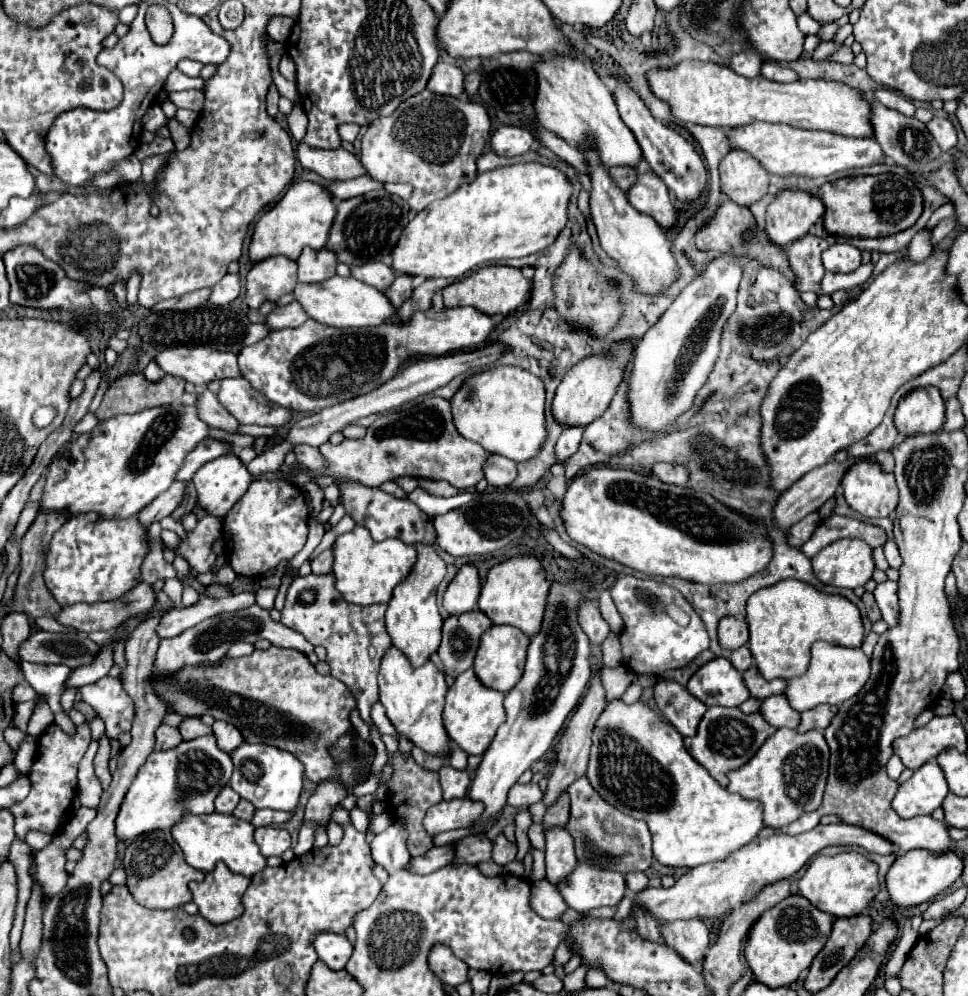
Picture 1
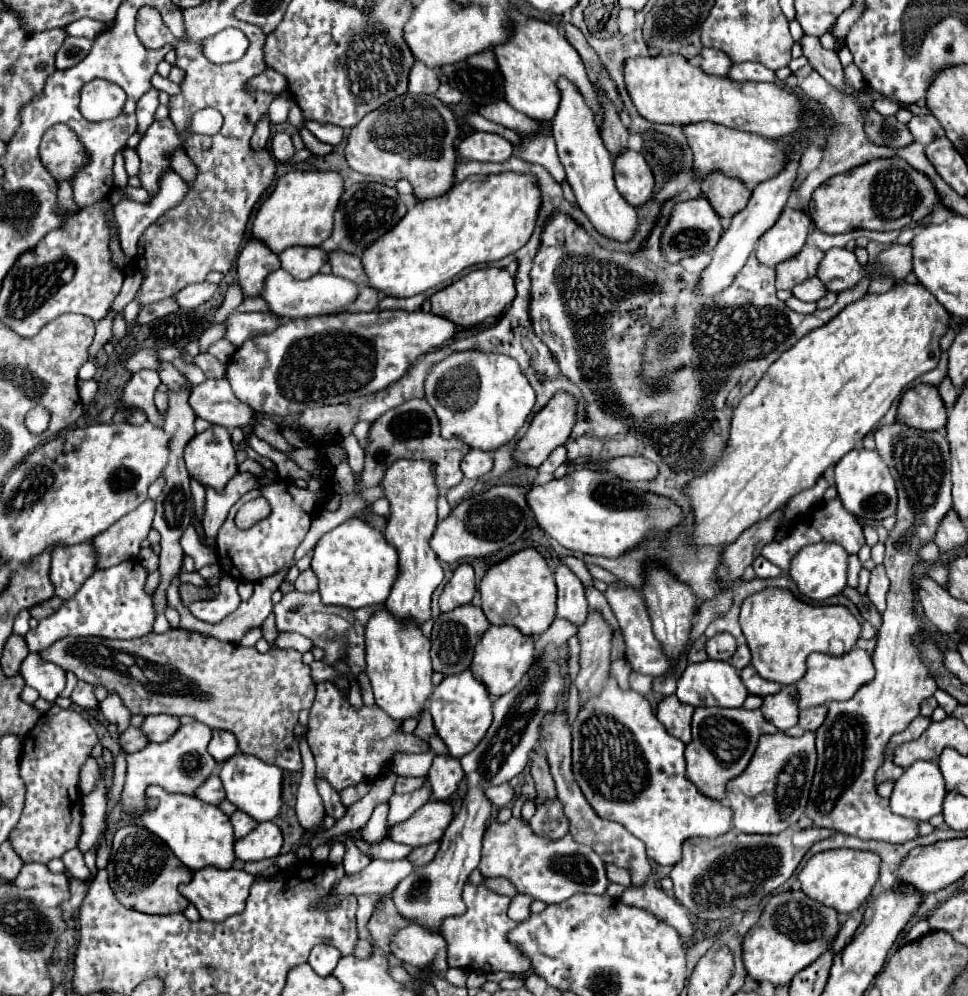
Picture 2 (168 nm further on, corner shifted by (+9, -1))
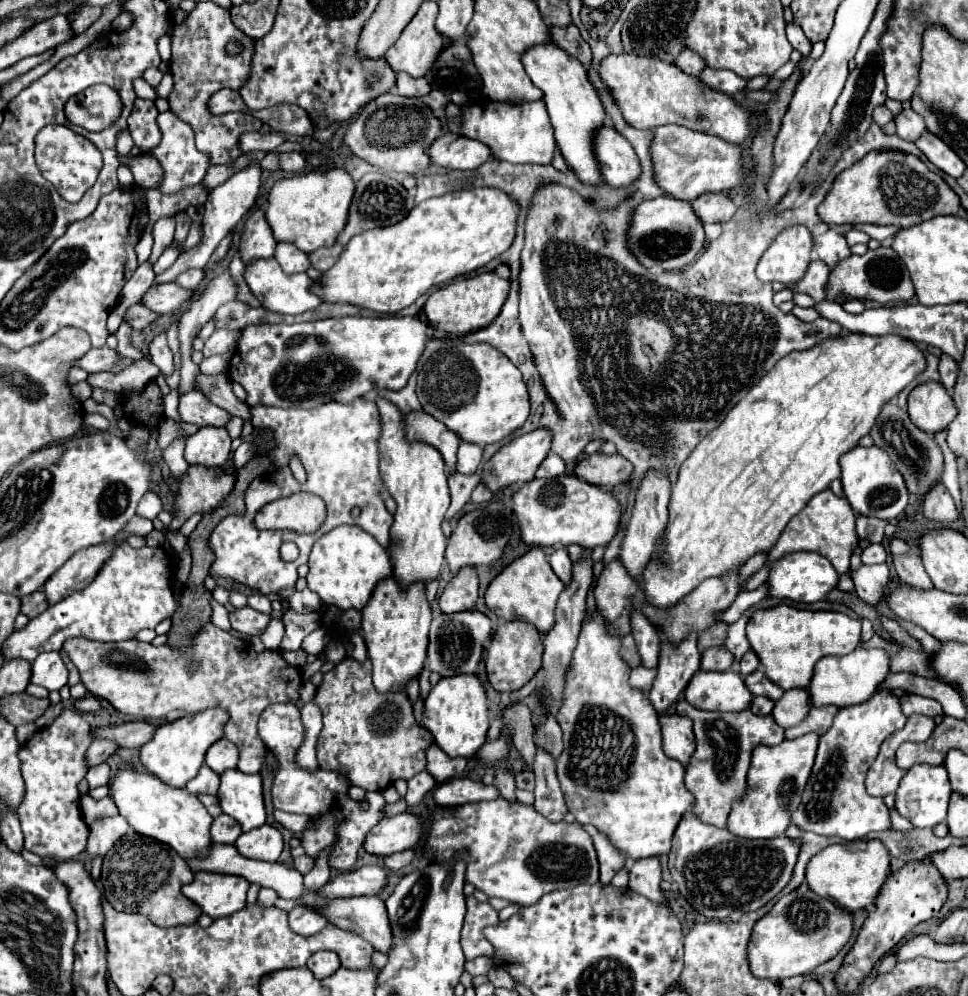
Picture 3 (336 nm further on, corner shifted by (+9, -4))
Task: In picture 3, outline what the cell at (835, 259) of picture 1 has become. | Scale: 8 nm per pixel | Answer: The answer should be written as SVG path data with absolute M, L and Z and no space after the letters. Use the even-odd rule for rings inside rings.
M879 247L875 251L867 251L861 257L851 255L847 259L841 259L829 273L829 281L825 287L825 301L829 303L837 303L839 299L871 299L879 303L889 303L909 301L913 295L915 291L907 267L903 267L899 255L891 247Z

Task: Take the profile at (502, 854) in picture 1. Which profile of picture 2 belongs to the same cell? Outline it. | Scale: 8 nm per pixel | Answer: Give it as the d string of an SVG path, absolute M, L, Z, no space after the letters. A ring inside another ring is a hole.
M509 818L507 822L499 820L489 822L483 834L483 856L479 872L485 878L505 876L515 884L519 894L527 894L545 904L565 902L575 892L605 894L609 886L609 880L605 876L605 864L593 848L575 842L571 834L555 842L551 842L551 838L537 836L533 834L525 818Z

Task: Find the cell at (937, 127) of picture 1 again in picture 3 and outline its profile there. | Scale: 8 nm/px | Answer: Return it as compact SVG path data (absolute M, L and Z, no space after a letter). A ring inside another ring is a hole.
M903 109L895 117L895 123L897 123L897 135L901 139L909 139L909 141L917 141L923 135L923 131L927 129L923 117L919 117L919 113L915 113L911 109Z

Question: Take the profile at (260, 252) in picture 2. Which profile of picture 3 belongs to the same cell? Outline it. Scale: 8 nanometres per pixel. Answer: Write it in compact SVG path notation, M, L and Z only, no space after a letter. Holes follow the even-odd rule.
M253 211L247 217L245 229L241 233L239 253L245 265L251 265L251 261L257 259L269 259L275 255L275 239L271 233L271 227L265 221L263 211Z

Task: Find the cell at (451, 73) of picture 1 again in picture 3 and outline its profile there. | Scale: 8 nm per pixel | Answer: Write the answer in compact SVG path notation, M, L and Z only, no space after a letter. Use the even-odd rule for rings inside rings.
M399 73L397 75L397 93L405 97L423 97L431 91L429 81L423 77L411 77L409 73Z

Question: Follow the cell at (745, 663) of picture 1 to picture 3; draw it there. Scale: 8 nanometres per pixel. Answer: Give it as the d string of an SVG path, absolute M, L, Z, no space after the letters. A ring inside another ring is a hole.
M747 651L745 655L743 655L743 659L739 661L739 673L745 677L747 673L751 673L751 671L755 671L759 667L759 659L757 659L757 655L755 655L755 651Z

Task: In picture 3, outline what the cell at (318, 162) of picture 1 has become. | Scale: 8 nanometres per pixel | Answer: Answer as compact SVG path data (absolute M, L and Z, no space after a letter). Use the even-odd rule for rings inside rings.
M245 133L243 135L243 153L249 151L275 151L285 143L285 137L281 133Z

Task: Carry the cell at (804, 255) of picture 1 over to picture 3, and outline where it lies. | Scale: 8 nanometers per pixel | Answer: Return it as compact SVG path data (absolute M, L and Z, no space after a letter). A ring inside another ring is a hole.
M815 259L811 261L807 273L801 277L801 281L783 285L783 283L773 283L773 291L777 293L781 289L791 289L793 293L811 293L811 297L815 297L815 301L823 301L823 293L825 293L825 283L827 283L827 275L829 275L829 267Z

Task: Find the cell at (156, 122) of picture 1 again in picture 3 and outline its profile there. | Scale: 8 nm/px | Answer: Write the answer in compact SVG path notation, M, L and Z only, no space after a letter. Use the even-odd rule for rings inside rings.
M171 111L159 113L157 125L161 129L161 143L147 153L151 157L155 157L163 169L163 181L159 183L157 191L165 193L165 195L177 195L183 189L197 185L205 177L209 161L207 161L207 157L203 157L203 153L199 153L195 149L195 133L193 133L191 125L179 121Z

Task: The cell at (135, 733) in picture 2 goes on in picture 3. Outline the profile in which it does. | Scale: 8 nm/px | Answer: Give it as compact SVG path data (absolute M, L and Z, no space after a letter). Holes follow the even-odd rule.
M95 739L87 751L87 763L89 767L93 765L99 765L103 761L107 761L109 755L117 753L121 747L115 743L115 741L109 741L109 739Z

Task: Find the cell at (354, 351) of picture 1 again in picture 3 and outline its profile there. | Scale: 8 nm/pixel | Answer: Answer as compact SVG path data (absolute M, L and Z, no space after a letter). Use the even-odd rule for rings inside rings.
M341 317L341 319L321 319L321 321L311 321L311 323L293 323L293 325L251 325L243 329L241 341L237 345L237 351L231 357L229 363L229 373L233 381L237 381L245 391L247 391L247 405L267 405L267 407L283 407L283 409L313 409L317 405L329 403L329 401L339 401L339 403L351 403L357 395L363 397L365 393L373 389L403 389L405 383L409 381L411 373L415 371L415 365L419 357L423 355L423 349L429 341L429 323L421 321L419 317Z

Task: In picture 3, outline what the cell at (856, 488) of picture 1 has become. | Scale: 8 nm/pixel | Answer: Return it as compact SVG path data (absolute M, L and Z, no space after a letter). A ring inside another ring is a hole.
M857 445L845 453L839 461L841 465L841 483L843 493L857 515L877 517L877 519L895 519L909 503L907 487L903 485L901 473L893 467L891 459L879 447L861 447Z

